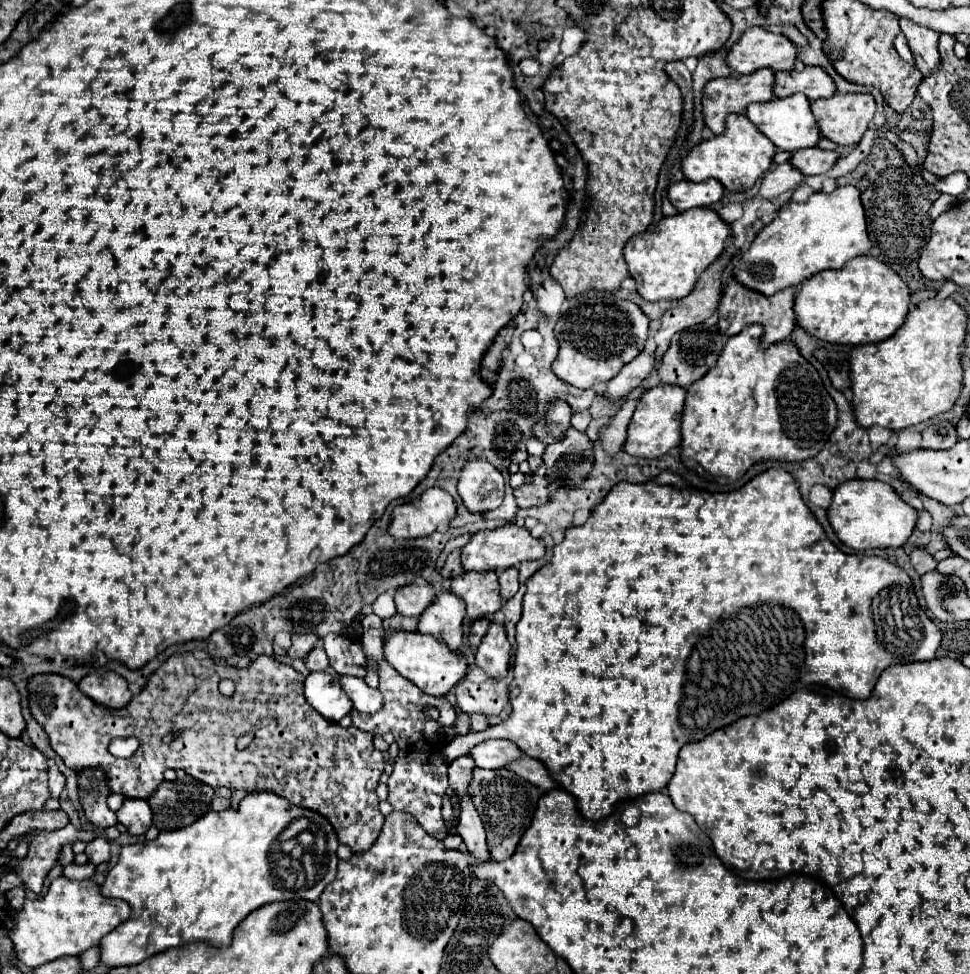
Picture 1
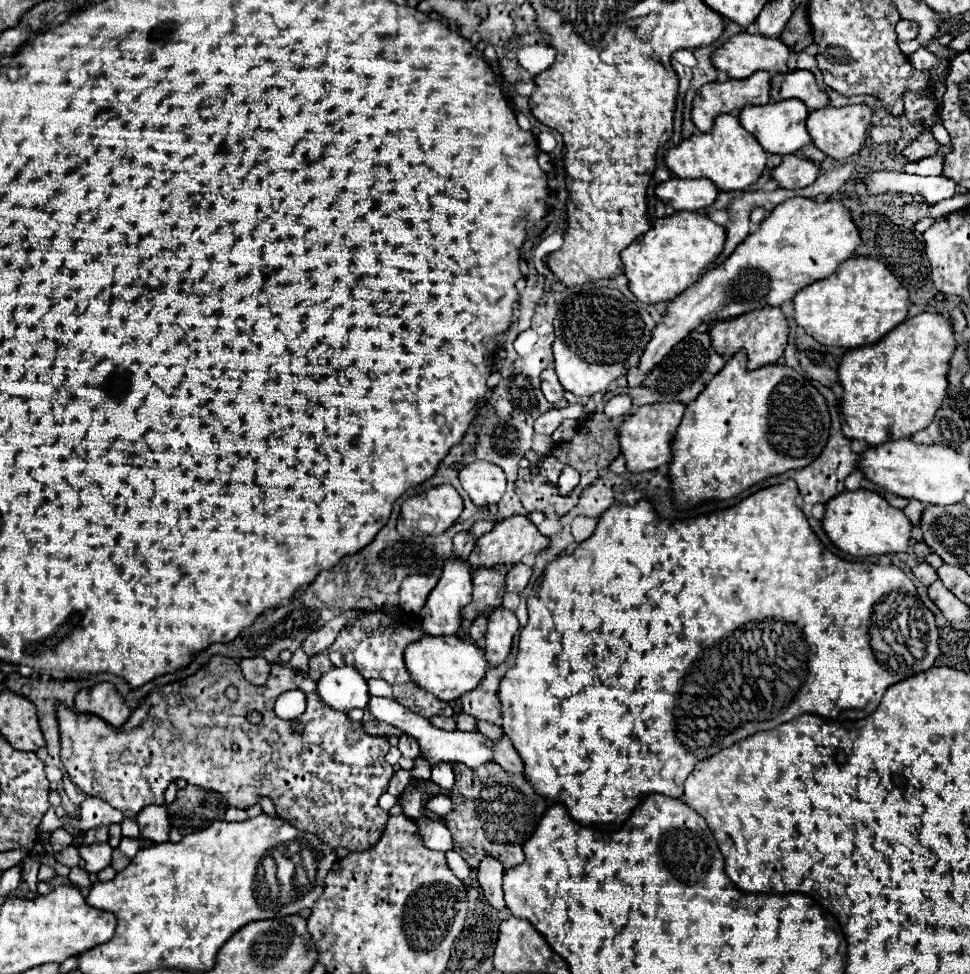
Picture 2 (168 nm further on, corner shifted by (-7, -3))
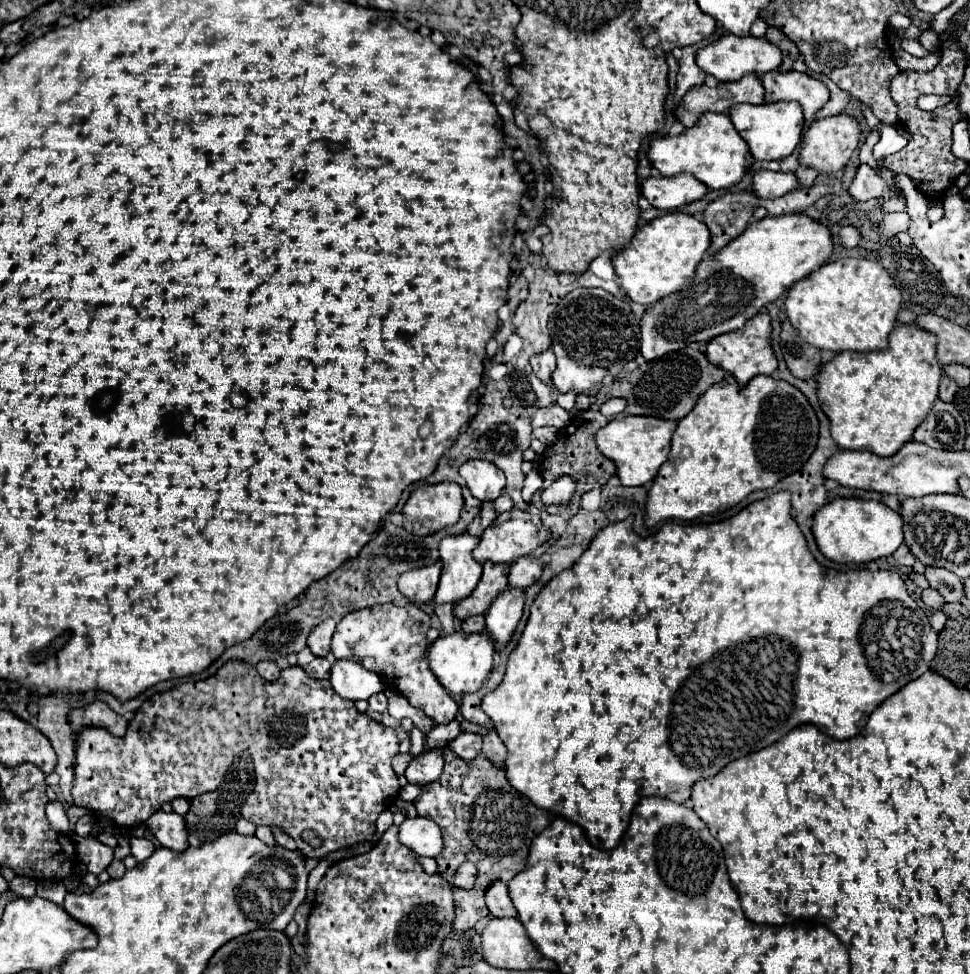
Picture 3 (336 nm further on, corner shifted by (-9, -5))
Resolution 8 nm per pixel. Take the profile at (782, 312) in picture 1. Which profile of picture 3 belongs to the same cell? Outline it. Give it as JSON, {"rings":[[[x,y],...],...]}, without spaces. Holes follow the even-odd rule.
{"rings":[[[760,312],[754,318],[746,320],[746,326],[742,330],[734,330],[730,334],[722,334],[722,336],[716,336],[714,340],[710,340],[708,348],[706,348],[706,358],[710,360],[710,364],[732,374],[742,390],[748,384],[748,380],[752,380],[754,376],[758,376],[758,374],[770,376],[778,368],[778,360],[770,346],[770,330],[772,330],[770,316],[766,312]]]}

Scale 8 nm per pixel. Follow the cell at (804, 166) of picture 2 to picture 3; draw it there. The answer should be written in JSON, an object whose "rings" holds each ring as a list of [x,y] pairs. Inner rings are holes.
{"rings":[[[758,170],[752,180],[752,194],[758,198],[778,198],[798,188],[798,180],[790,172]]]}

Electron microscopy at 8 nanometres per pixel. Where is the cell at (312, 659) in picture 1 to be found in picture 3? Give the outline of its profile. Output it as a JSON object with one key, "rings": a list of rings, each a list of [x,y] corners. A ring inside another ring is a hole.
{"rings":[[[314,658],[308,666],[304,666],[304,670],[306,670],[306,674],[310,676],[310,678],[328,678],[328,674],[330,674],[330,660],[328,658]]]}

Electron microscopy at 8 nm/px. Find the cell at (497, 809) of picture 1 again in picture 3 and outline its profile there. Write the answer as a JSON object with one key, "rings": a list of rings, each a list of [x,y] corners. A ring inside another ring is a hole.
{"rings":[[[482,754],[470,762],[458,756],[446,762],[440,778],[422,788],[414,806],[418,816],[434,820],[442,832],[444,848],[434,860],[438,864],[438,874],[444,880],[466,860],[478,866],[476,888],[470,892],[454,888],[456,910],[452,930],[458,934],[474,928],[478,920],[488,916],[484,902],[486,888],[496,880],[510,882],[518,872],[522,872],[526,868],[532,840],[550,824],[550,814],[530,804],[530,800],[526,800],[518,790],[510,788],[504,770],[496,768]]]}

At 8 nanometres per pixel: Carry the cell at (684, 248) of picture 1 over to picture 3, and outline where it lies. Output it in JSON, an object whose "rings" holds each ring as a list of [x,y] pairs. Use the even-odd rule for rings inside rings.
{"rings":[[[672,212],[640,226],[632,240],[612,256],[612,266],[626,296],[632,302],[650,306],[654,300],[660,300],[670,292],[678,292],[682,284],[690,284],[696,272],[696,264],[704,258],[708,246],[710,232],[706,232],[706,224],[690,214]]]}

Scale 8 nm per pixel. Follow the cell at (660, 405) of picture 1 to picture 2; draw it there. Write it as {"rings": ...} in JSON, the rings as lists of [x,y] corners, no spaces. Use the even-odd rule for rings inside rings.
{"rings":[[[660,402],[660,404],[642,406],[628,420],[624,420],[624,424],[620,426],[620,450],[626,456],[626,468],[632,472],[640,472],[668,464],[672,460],[670,444],[682,420],[682,414],[684,406],[680,402]]]}

